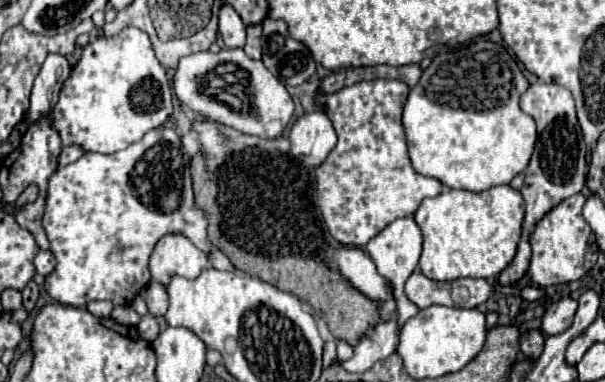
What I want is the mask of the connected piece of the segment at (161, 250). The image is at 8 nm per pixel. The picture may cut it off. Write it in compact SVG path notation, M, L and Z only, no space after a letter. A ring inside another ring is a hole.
M183 236L161 238L149 260L151 278L161 284L169 284L173 276L183 276L193 280L207 266L209 266L209 260L205 252L195 248Z

